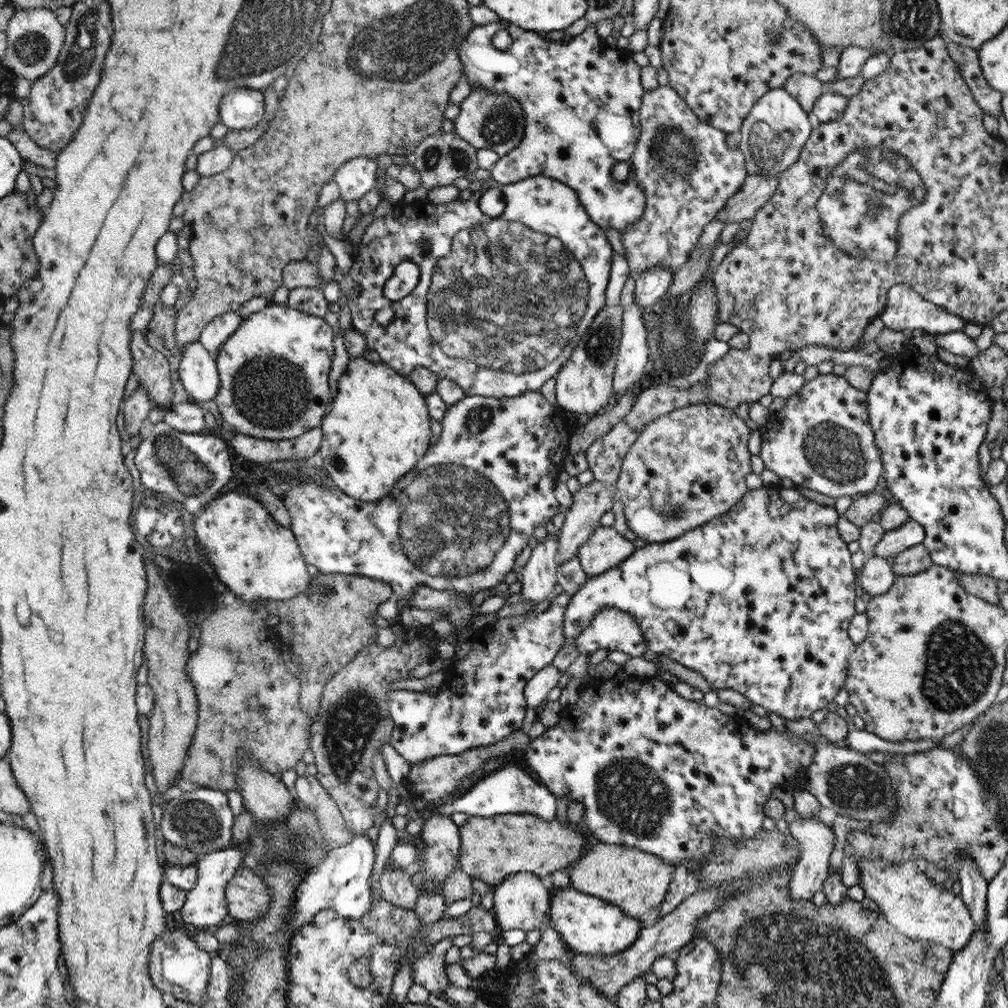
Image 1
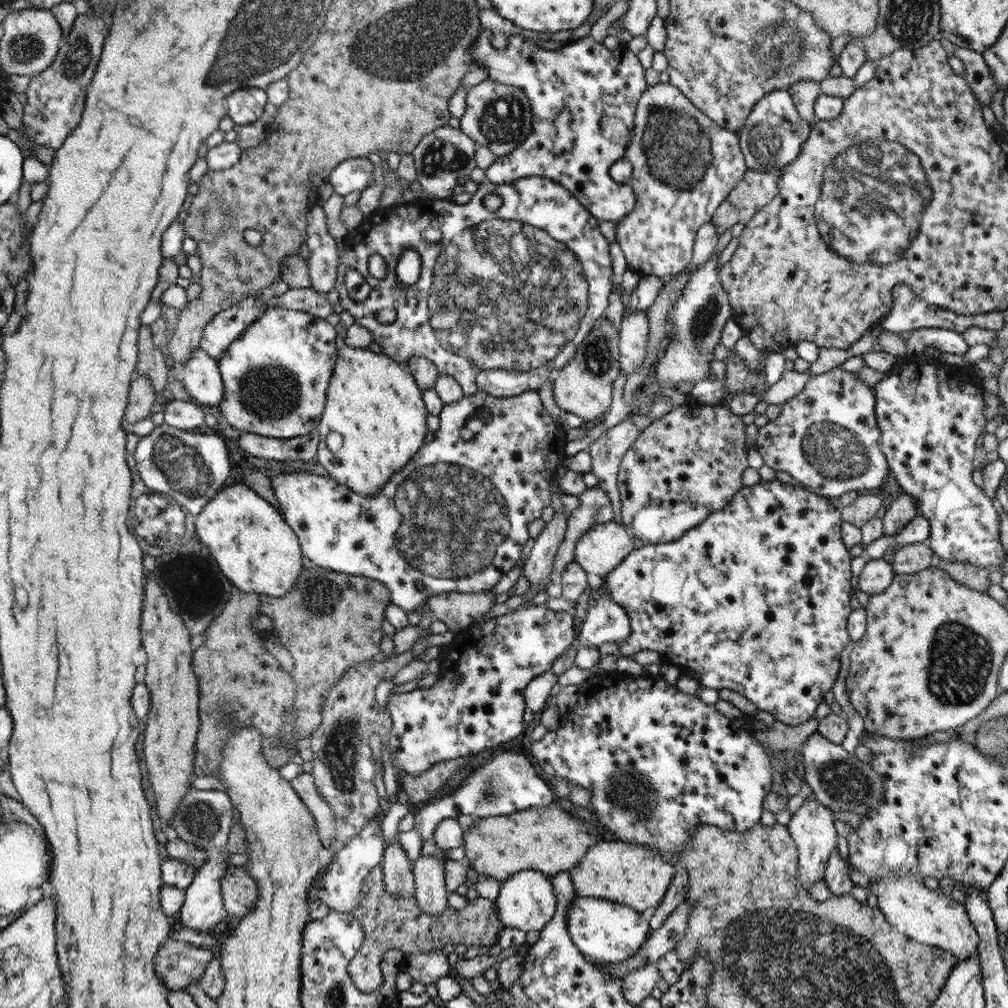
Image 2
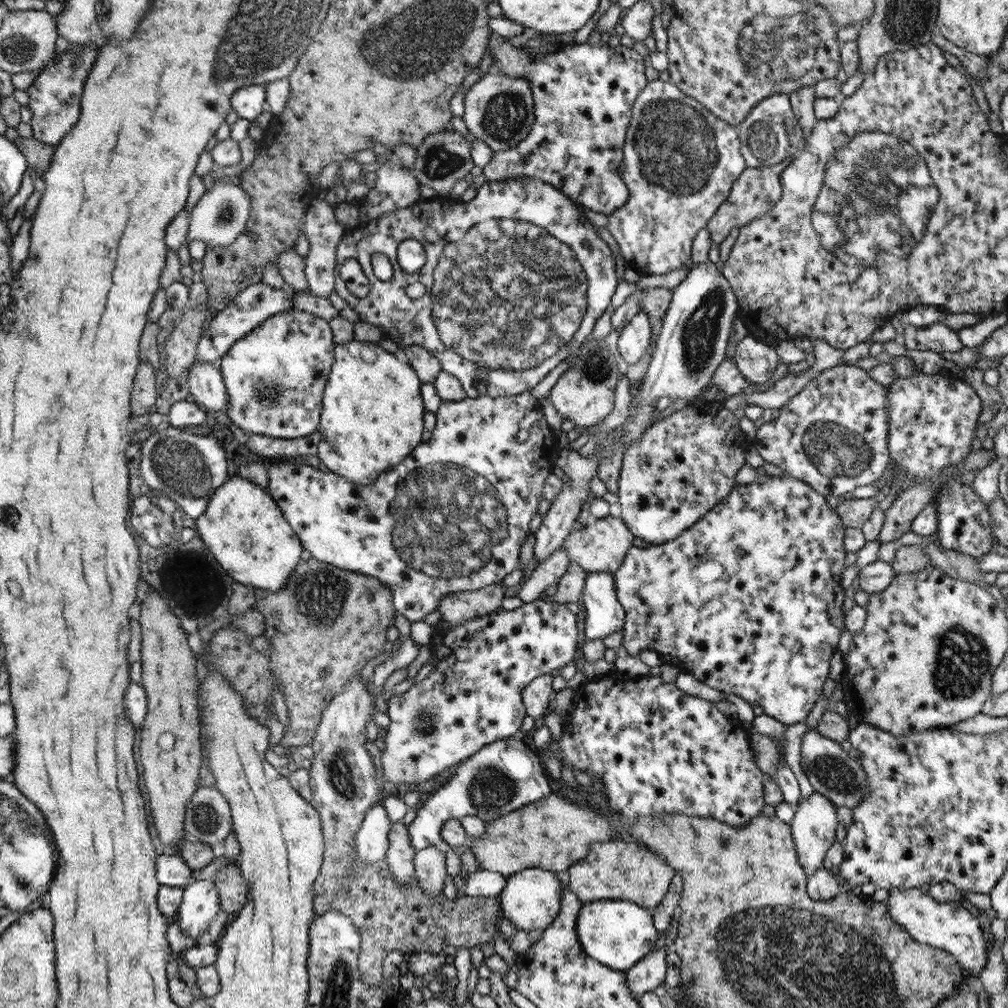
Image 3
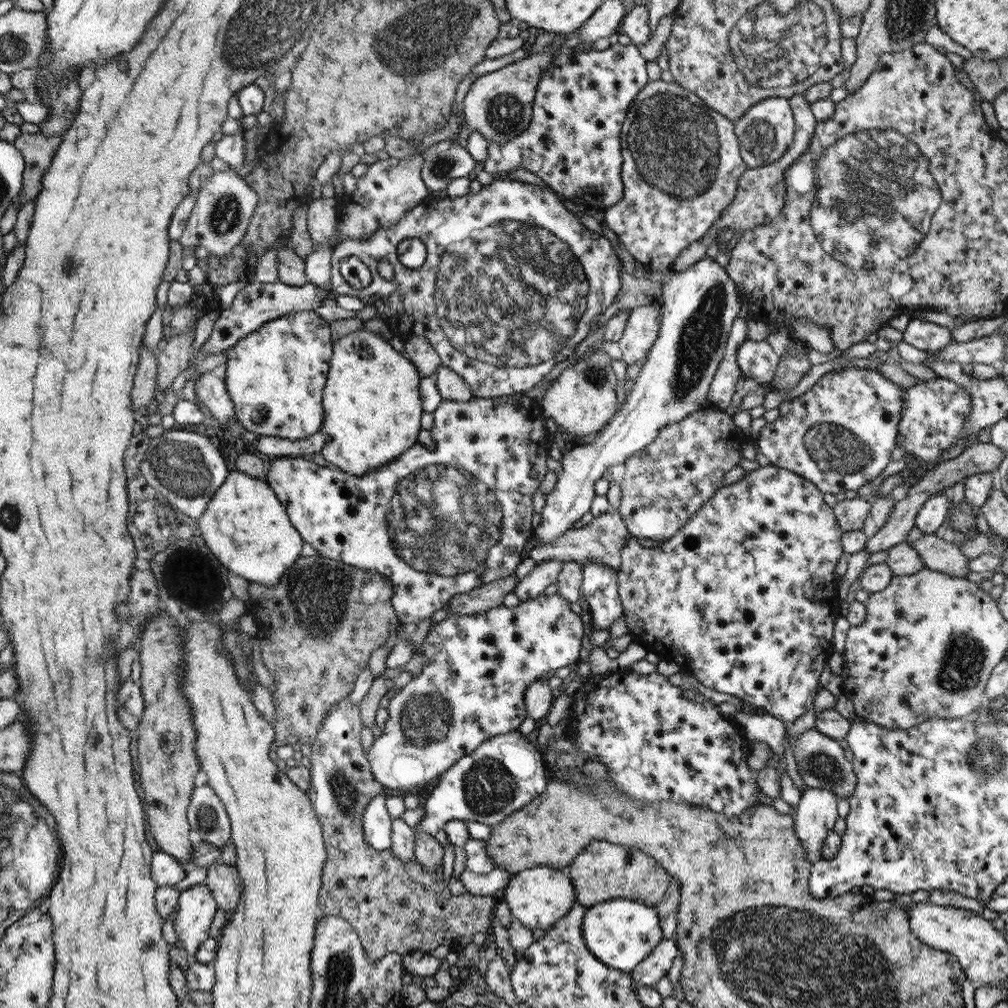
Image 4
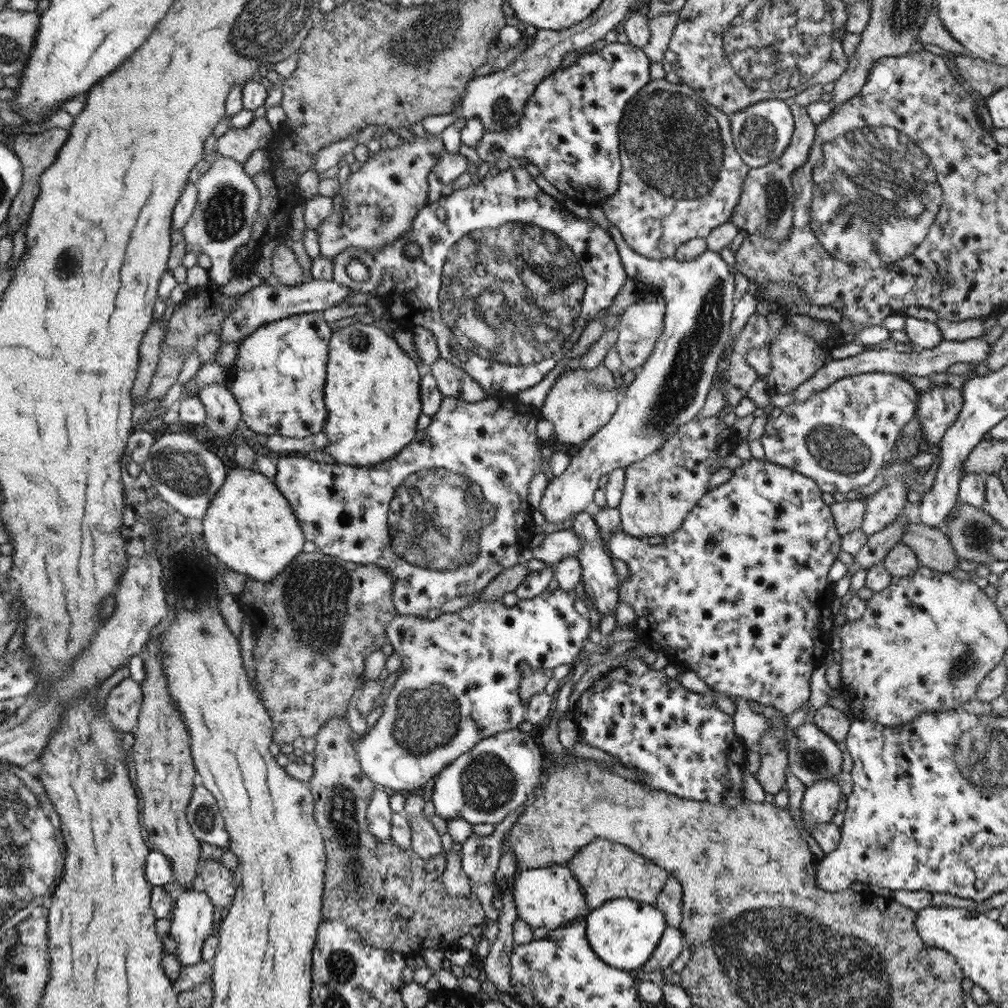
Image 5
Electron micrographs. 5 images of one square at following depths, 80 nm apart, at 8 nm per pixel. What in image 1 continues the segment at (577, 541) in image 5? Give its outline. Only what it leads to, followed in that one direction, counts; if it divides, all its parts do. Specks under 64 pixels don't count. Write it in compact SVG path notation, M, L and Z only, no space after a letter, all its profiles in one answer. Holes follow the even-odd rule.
M599 526L579 548L578 558L583 571L589 577L595 577L624 562L635 549L633 541L622 536L614 527Z

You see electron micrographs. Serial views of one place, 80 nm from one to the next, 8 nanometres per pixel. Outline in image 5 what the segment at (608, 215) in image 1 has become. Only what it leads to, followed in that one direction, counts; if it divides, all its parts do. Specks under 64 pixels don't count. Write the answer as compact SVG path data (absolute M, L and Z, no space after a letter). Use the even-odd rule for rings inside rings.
M630 43L607 44L601 51L583 52L572 65L558 67L547 76L525 106L519 123L506 130L486 130L476 152L489 170L497 162L494 152L507 154L513 163L526 158L536 164L542 176L561 192L571 195L587 206L602 204L619 190L622 179L622 154L619 148L619 124L627 104L650 82L650 60L636 45Z

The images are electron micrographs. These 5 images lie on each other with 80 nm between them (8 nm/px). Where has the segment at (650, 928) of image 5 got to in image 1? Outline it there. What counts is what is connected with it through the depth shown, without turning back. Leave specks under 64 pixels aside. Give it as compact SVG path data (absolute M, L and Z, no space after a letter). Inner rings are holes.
M549 884L549 890L551 890L553 907L547 924L554 924L574 953L616 955L634 946L634 942L638 940L642 922L634 916L628 916L619 906L609 904L599 897L579 892L571 886L564 890L562 888L554 890L552 884Z

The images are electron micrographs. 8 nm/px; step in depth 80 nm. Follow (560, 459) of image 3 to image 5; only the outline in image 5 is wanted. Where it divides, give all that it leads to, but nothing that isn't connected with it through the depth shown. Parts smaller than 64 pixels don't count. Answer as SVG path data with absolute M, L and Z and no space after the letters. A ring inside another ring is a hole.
M610 224L612 236L616 236L618 252L624 263L627 275L639 282L652 286L660 296L666 300L665 331L654 354L637 371L634 381L625 389L624 399L619 404L619 411L600 431L580 447L580 451L571 457L566 470L550 480L542 500L539 511L545 516L547 522L572 521L576 515L586 511L586 508L595 500L600 476L609 474L618 468L626 468L629 464L646 459L652 452L660 450L670 436L674 435L680 427L690 423L696 418L696 414L703 410L704 400L712 378L718 370L718 358L724 350L724 344L730 334L730 320L732 320L732 308L734 308L734 276L724 262L723 252L706 250L693 260L680 262L675 258L666 260L650 260L642 253L632 250L620 234L620 230Z

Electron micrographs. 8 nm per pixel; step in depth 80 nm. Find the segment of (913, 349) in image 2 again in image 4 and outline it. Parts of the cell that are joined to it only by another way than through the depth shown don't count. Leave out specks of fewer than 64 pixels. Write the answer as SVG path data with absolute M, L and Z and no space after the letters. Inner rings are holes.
M915 317L910 318L906 330L903 332L903 341L918 350L934 353L944 349L954 340L948 327Z

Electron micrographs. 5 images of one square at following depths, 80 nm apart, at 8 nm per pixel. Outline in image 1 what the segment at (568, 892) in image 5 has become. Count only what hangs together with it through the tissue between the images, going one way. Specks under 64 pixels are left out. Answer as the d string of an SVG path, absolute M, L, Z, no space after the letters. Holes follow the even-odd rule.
M518 872L504 879L494 887L493 916L499 931L505 930L542 930L550 920L553 907L548 880L536 877L530 872Z

